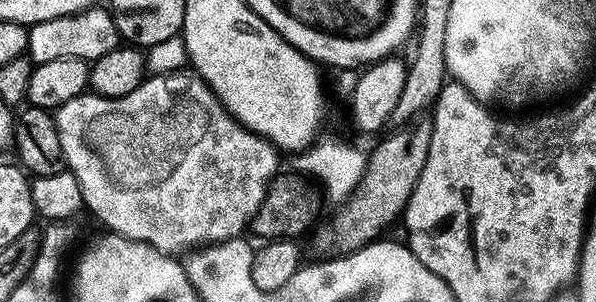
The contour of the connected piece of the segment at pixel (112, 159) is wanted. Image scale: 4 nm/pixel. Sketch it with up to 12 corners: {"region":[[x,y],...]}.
{"region":[[199,74],[57,107],[107,231],[239,237],[279,151]]}

